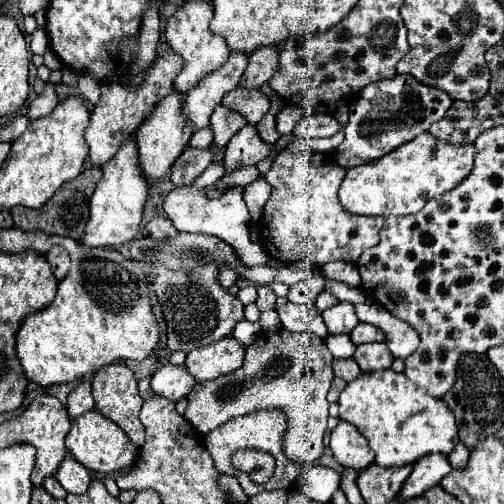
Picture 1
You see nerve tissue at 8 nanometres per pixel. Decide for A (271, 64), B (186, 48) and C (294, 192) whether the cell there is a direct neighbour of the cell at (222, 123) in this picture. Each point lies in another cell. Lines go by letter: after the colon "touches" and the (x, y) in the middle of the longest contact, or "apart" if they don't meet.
A: apart
B: apart
C: apart

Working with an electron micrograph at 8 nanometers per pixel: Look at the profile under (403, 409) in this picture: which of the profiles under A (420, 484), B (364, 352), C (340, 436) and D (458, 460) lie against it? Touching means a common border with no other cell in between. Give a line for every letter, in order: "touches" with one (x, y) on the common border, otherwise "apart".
A: touches (430, 453)
B: touches (376, 369)
C: touches (362, 436)
D: touches (453, 448)

